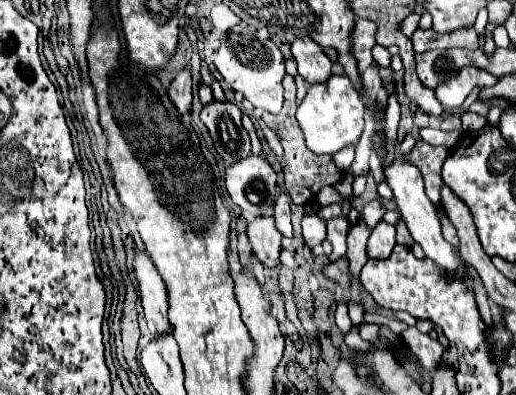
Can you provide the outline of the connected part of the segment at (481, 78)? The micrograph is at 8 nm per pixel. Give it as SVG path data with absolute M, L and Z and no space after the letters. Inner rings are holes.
M465 67L453 79L439 85L435 89L435 95L443 103L445 109L455 109L455 107L463 105L463 101L467 99L467 95L471 93L473 87L485 89L495 83L497 83L497 77L491 75L489 71L477 69L477 67Z

